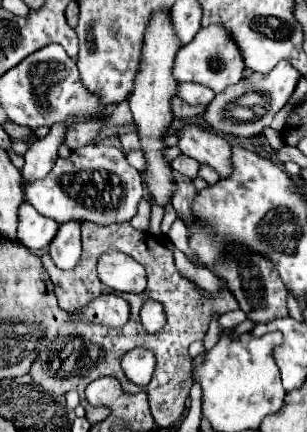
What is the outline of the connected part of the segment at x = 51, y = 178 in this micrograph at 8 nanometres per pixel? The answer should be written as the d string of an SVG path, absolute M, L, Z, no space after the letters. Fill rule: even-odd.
M87 145L71 151L67 159L57 157L47 177L23 183L25 201L41 215L59 223L65 221L93 221L101 225L129 221L137 213L137 203L143 197L143 181L135 167L131 167L121 149L111 145Z

